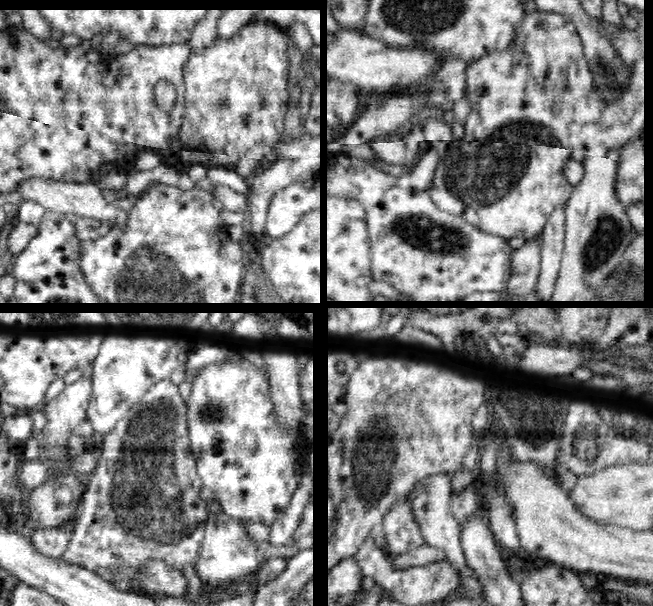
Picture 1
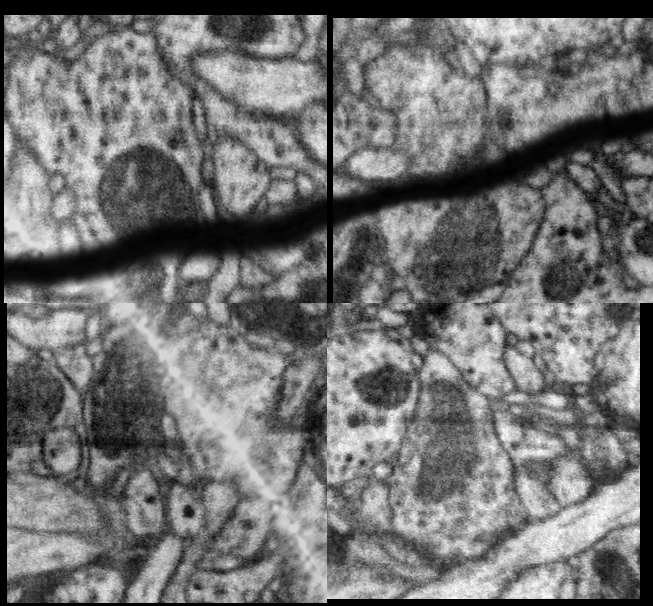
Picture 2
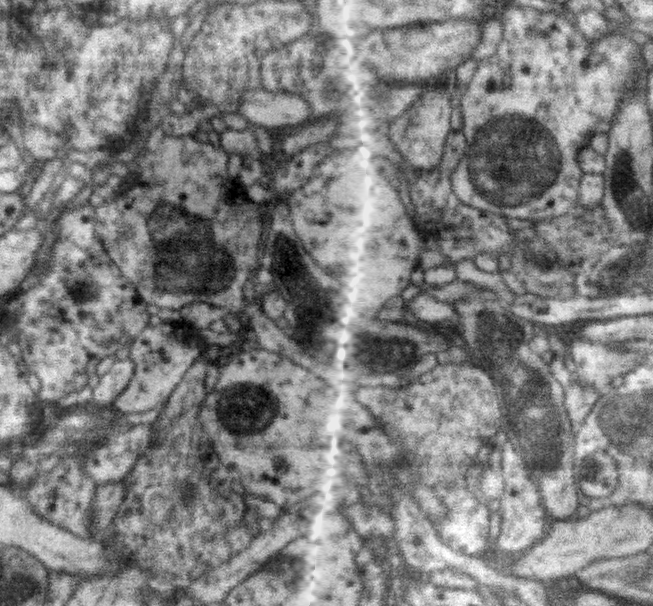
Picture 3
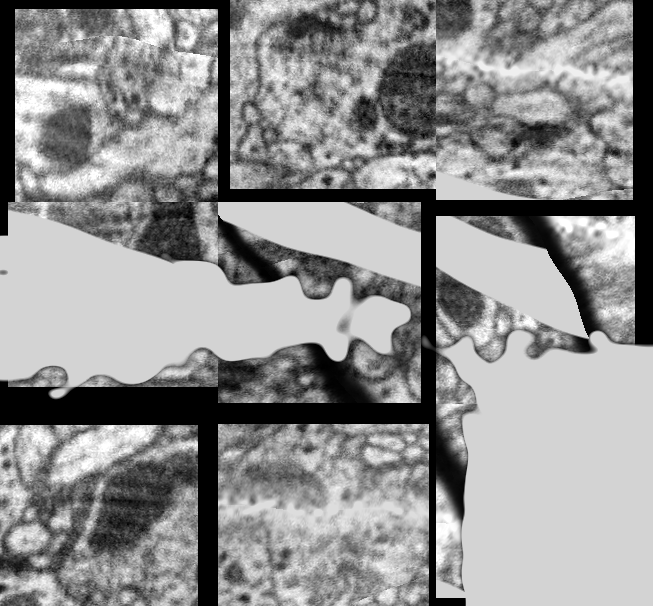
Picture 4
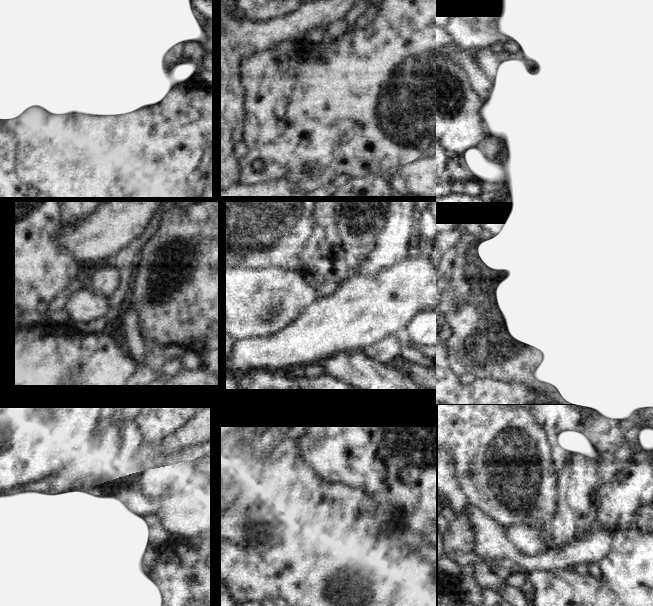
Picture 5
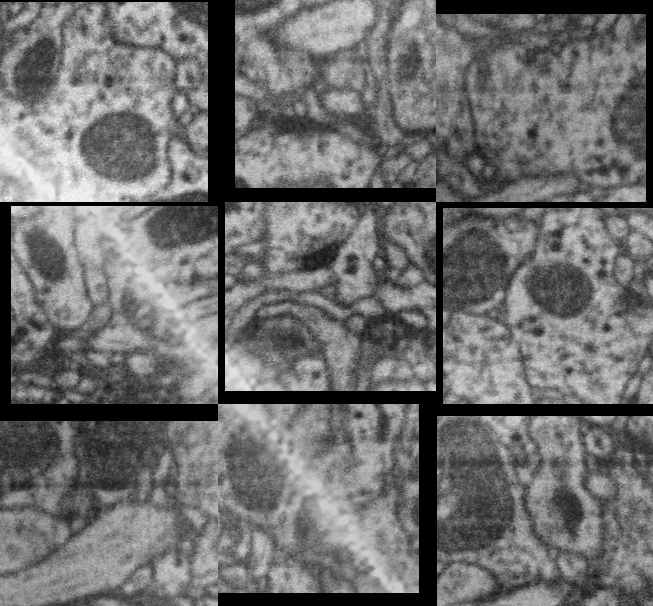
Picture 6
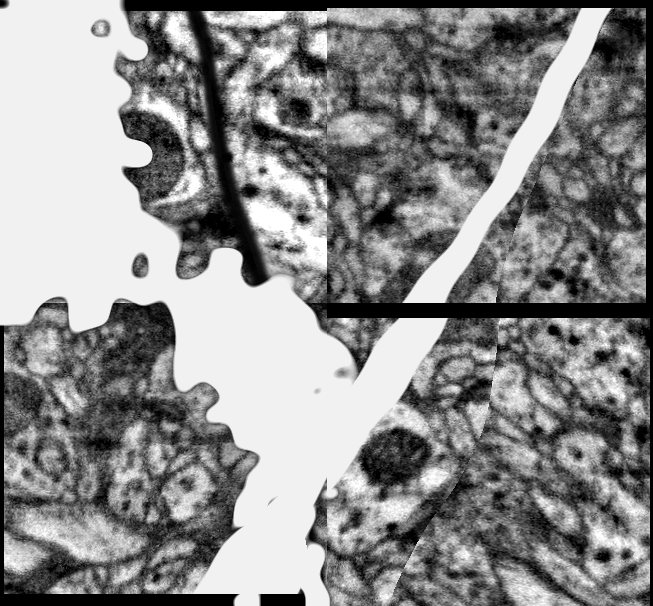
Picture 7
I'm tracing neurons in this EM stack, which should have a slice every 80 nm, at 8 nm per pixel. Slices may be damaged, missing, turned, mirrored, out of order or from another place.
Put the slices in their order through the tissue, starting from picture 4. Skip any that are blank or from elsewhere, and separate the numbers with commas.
4, 5, 6, 1, 2, 3, 7

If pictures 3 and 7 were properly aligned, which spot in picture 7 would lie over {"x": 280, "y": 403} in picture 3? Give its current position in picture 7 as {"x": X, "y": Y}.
{"x": 361, "y": 458}

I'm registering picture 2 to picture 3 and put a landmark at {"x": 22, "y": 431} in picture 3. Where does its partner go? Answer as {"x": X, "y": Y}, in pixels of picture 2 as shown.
{"x": 607, "y": 412}

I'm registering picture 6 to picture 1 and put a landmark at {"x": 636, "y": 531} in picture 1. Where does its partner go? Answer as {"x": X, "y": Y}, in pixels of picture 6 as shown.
{"x": 9, "y": 569}

